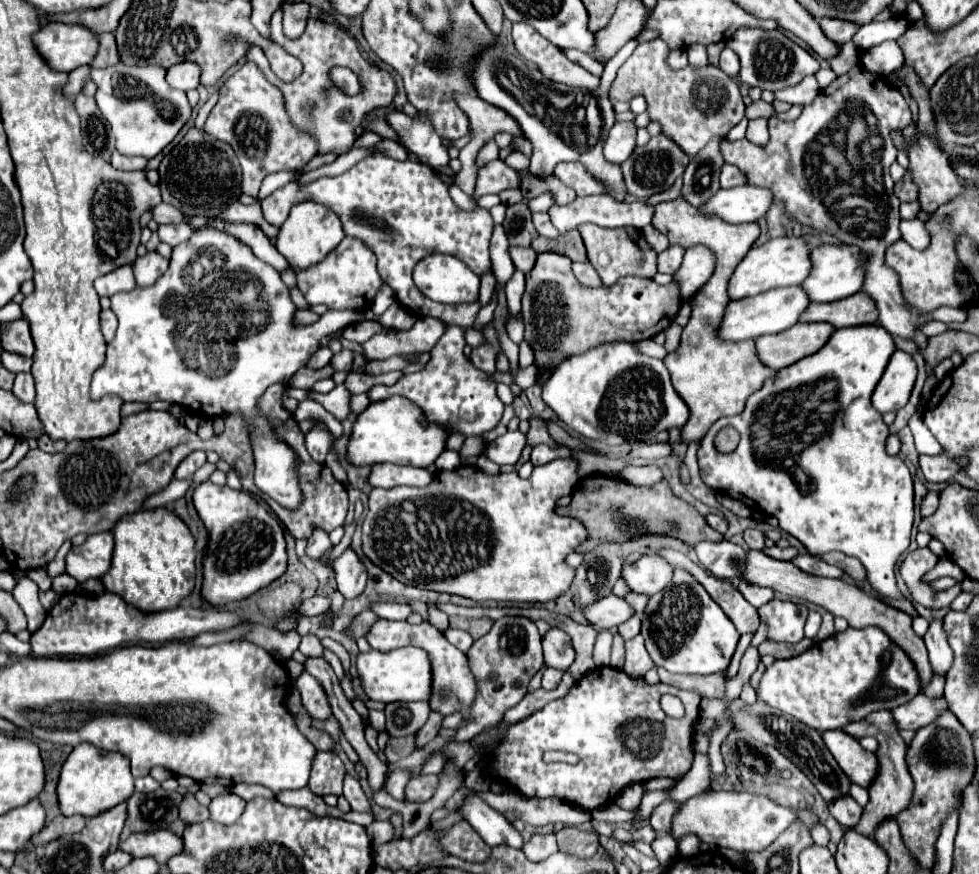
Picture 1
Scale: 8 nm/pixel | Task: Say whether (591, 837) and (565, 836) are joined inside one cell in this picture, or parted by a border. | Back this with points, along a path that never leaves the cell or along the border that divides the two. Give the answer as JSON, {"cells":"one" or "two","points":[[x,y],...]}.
{"cells":"one","points":[[578,838]]}

